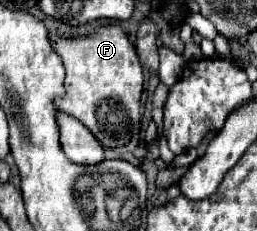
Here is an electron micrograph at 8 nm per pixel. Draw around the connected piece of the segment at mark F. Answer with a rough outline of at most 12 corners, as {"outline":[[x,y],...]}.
{"outline":[[120,23],[50,41],[66,67],[58,111],[102,147],[140,121],[142,65]]}

